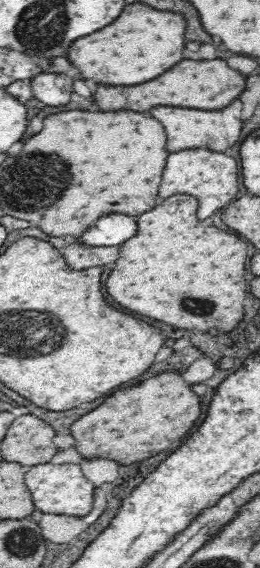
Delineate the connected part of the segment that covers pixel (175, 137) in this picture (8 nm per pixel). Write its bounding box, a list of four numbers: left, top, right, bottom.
[150,100,244,152]

